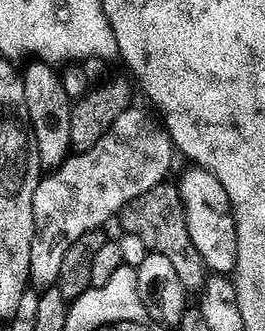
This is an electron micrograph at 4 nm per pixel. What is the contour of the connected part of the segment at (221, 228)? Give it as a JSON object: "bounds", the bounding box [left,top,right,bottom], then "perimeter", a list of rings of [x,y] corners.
{"bounds":[178,172,237,276],"perimeter":[[[206,172],[187,174],[179,182],[178,197],[183,208],[183,221],[187,223],[187,241],[192,251],[203,257],[205,265],[219,276],[227,276],[234,271],[237,260],[237,232],[235,215],[227,201],[221,180]]]}

